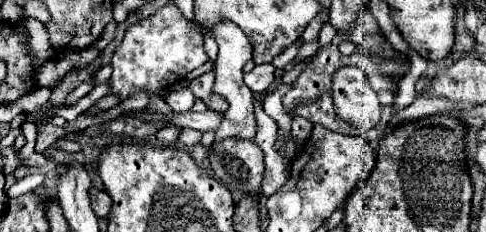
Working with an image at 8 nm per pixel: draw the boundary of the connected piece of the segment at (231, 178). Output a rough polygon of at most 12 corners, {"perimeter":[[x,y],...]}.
{"perimeter":[[227,137],[209,147],[217,179],[259,193],[263,151],[253,139]]}

